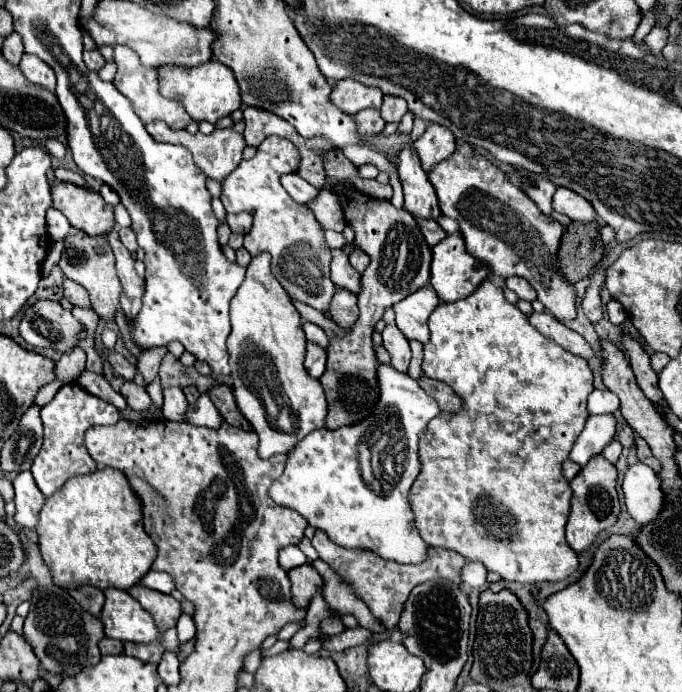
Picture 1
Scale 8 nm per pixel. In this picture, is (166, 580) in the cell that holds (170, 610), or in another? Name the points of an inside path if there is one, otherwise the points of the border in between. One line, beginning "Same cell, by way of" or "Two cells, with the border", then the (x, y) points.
Two cells, with the border (139, 583), (142, 586), (145, 586), (146, 588), (151, 588), (152, 590), (157, 590), (158, 592), (164, 594), (171, 594)

